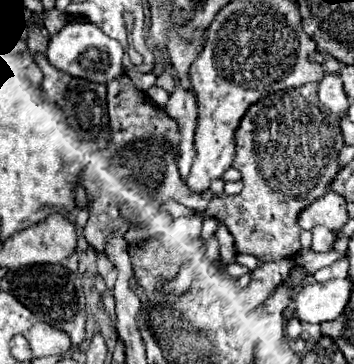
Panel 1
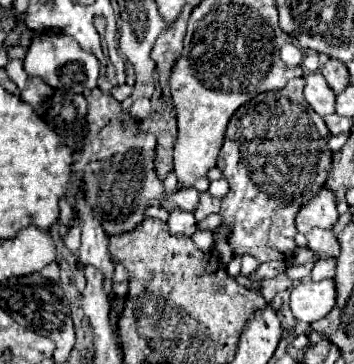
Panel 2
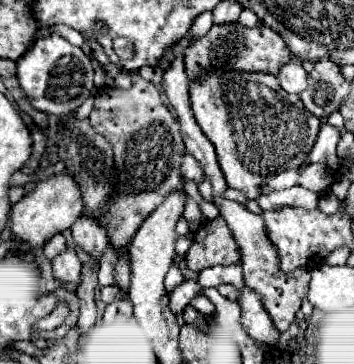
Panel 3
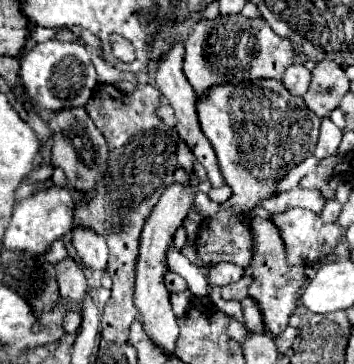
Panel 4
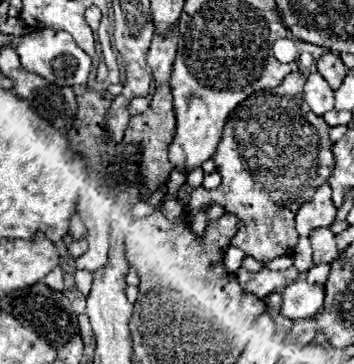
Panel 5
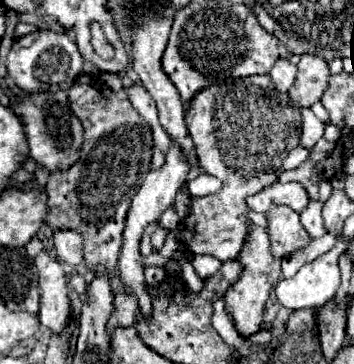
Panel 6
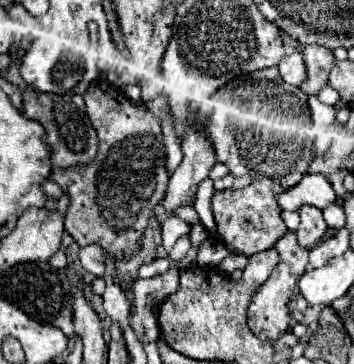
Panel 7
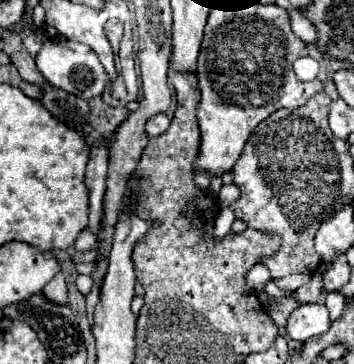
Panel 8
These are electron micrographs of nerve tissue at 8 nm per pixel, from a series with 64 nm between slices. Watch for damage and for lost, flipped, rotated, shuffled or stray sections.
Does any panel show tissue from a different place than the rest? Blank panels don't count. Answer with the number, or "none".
none

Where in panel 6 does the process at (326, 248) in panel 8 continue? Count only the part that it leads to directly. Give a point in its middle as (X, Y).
(295, 195)

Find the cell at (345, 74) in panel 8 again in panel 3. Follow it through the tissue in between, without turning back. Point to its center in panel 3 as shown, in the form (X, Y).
(327, 88)

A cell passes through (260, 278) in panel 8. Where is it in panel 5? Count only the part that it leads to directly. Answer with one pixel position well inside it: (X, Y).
(234, 256)

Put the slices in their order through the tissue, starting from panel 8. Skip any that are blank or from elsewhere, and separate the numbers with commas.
8, 5, 2, 1, 7, 6, 4, 3

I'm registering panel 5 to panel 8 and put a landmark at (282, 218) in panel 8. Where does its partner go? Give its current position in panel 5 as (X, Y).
(265, 199)

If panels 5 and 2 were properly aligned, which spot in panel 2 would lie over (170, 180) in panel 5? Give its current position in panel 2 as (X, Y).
(176, 184)

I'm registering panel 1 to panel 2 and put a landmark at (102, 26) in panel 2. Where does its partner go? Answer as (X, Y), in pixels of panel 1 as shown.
(127, 15)

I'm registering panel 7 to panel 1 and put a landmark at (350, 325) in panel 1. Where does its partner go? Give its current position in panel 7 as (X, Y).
(352, 304)

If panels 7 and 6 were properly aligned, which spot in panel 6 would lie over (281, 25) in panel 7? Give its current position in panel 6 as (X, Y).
(279, 34)

